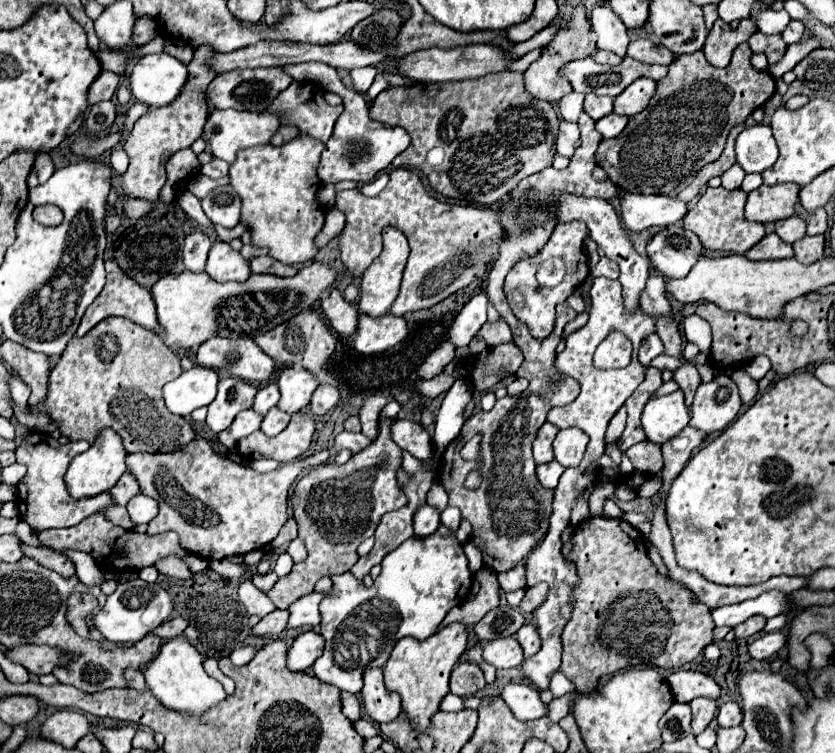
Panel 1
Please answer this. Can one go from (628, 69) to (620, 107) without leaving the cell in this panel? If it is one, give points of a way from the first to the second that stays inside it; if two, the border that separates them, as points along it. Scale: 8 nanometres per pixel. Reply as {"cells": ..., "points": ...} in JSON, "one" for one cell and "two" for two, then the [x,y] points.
{"cells":"two","points":[[614,97],[621,94],[629,84],[634,83],[641,76],[658,81]]}

